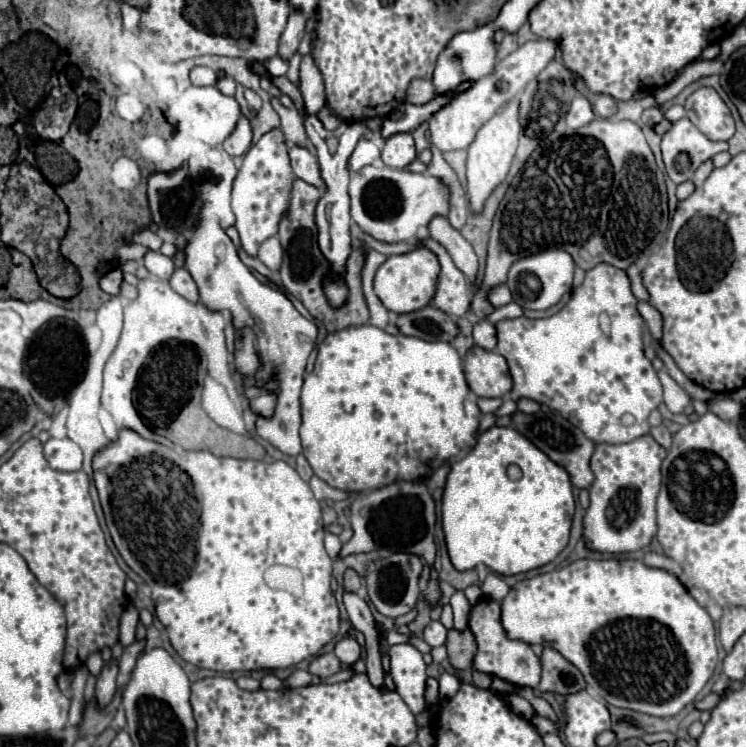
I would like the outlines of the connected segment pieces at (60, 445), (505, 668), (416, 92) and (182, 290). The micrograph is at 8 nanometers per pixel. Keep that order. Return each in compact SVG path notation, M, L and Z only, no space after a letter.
M48 439L44 443L44 457L56 471L80 471L82 449L72 439Z
M480 599L478 605L470 611L470 629L476 637L478 651L472 659L472 669L480 673L488 673L494 677L500 677L516 687L532 687L536 689L540 683L540 659L534 655L532 647L522 641L512 641L506 637L502 623L500 623L500 605L494 599Z
M414 79L414 81L412 81L412 87L408 87L406 103L412 103L412 105L424 105L424 103L428 103L434 95L436 95L436 91L434 91L434 85L432 85L430 81Z
M184 267L174 271L174 275L170 277L170 287L176 293L180 293L182 297L186 297L188 301L198 301L198 287L196 287L194 279L188 275L188 271Z

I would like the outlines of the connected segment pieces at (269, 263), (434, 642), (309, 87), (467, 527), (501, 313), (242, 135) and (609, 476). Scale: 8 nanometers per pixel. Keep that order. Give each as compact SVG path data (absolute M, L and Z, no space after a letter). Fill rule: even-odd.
M270 237L266 239L260 249L258 249L258 259L272 271L272 273L278 273L280 265L282 265L282 247L280 247L280 241L278 237Z
M430 621L424 631L422 631L422 639L430 645L430 647L438 647L446 643L446 629L440 621Z
M310 55L302 57L302 63L300 63L300 93L304 97L306 113L310 115L317 114L326 103L320 71L316 71L316 65L312 63Z
M490 427L478 437L476 445L464 459L452 463L442 493L441 512L448 555L458 571L468 571L478 563L484 563L492 571L500 571L500 575L516 575L554 561L566 547L574 515L572 483L568 473L552 463L538 447L532 447L524 435L512 431L512 427ZM510 463L516 463L522 469L522 479L510 481L506 477L506 467Z
M508 303L504 307L496 308L496 313L492 313L488 319L498 323L500 319L514 319L514 317L520 317L522 315L522 307L516 305L516 303Z
M240 117L236 123L236 149L226 149L232 157L244 155L244 151L248 151L248 147L252 145L252 131L250 131L250 121L248 117Z
M644 435L624 445L596 445L596 451L590 459L590 467L594 471L594 481L590 485L590 505L586 509L582 521L584 543L588 549L600 553L636 553L650 545L652 537L656 535L656 497L660 491L660 465L666 457L666 449L654 441L652 435Z

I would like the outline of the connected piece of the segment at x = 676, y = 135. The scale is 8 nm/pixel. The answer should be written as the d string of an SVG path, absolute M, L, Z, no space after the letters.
M688 117L676 121L672 129L662 137L664 165L674 183L692 179L694 171L720 151L728 151L728 143L710 141L690 123Z

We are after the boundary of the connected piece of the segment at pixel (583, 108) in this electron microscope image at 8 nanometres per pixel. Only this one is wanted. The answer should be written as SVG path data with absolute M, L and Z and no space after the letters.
M578 95L578 97L572 101L572 105L570 105L568 113L566 113L566 123L568 123L570 127L582 127L582 125L590 123L592 119L596 119L596 115L594 115L594 111L592 111L592 103L590 103L586 97Z

